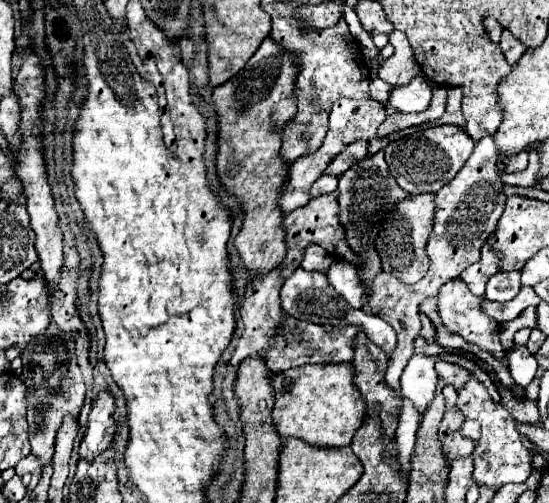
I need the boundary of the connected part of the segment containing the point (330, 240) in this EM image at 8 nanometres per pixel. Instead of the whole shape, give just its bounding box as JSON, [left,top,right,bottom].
[282,194,360,278]

